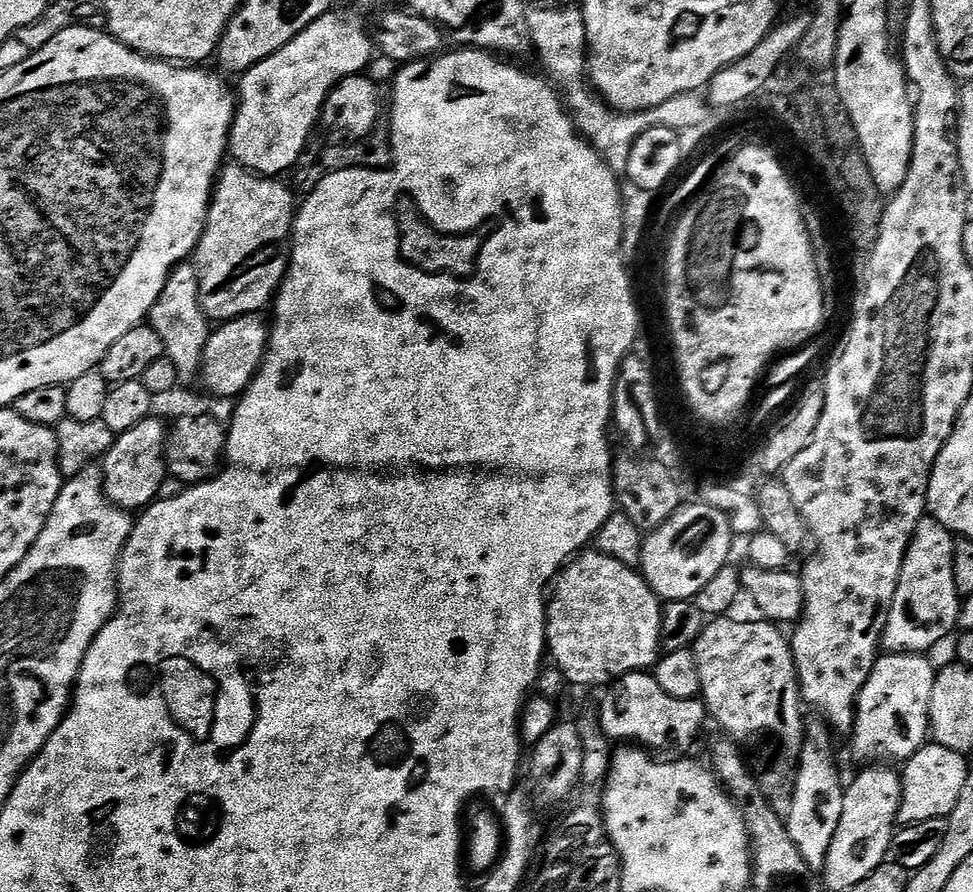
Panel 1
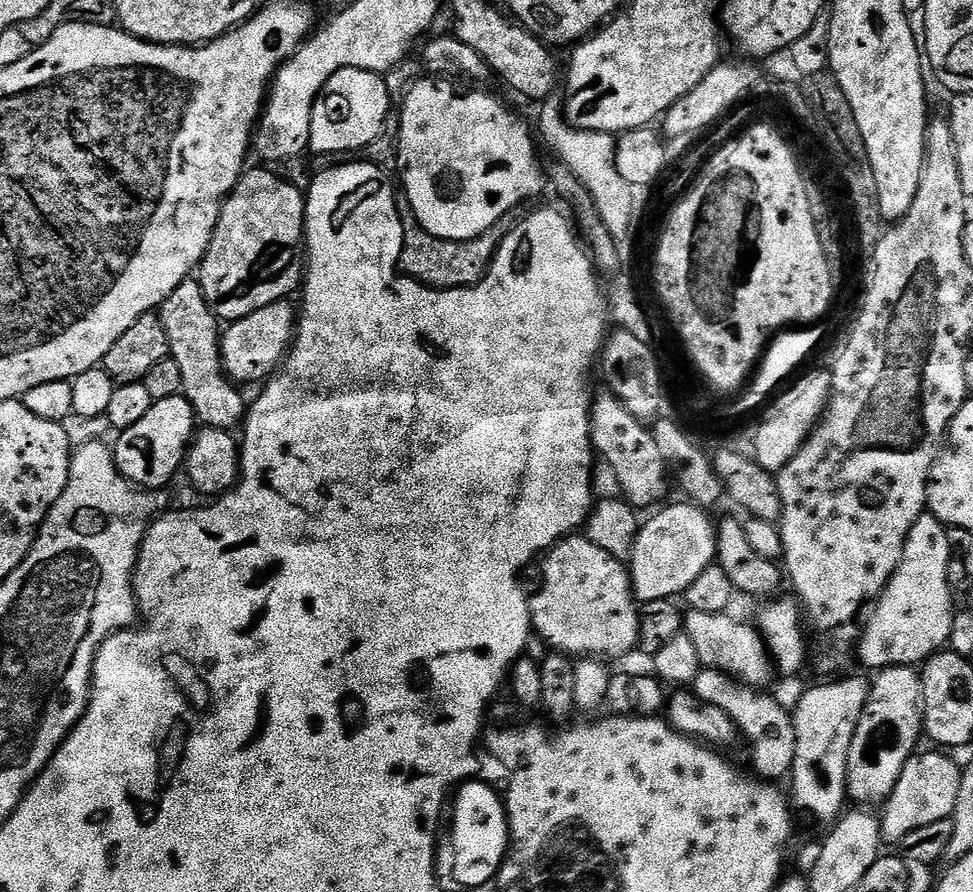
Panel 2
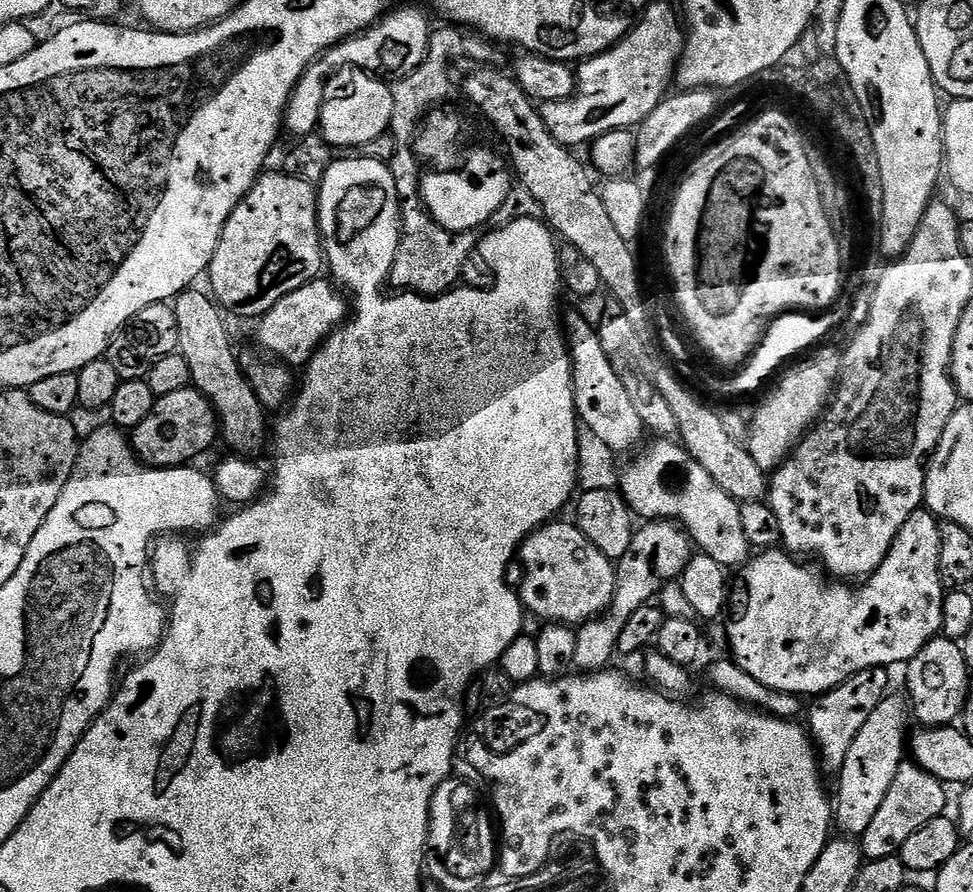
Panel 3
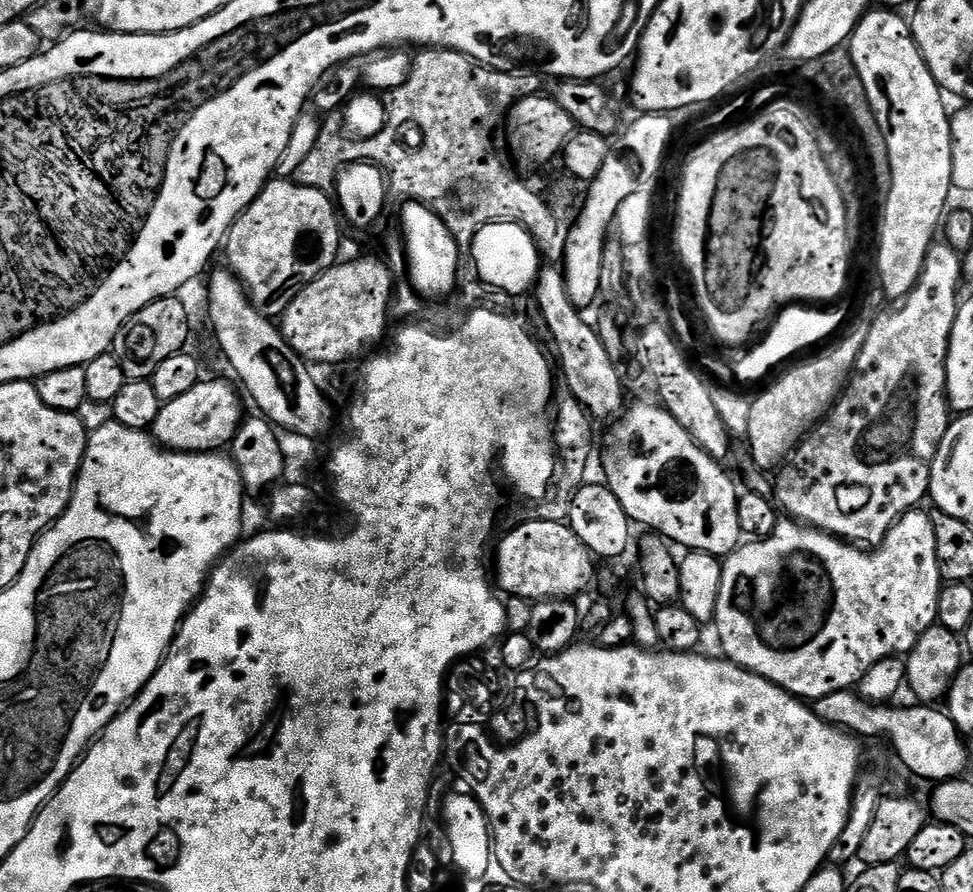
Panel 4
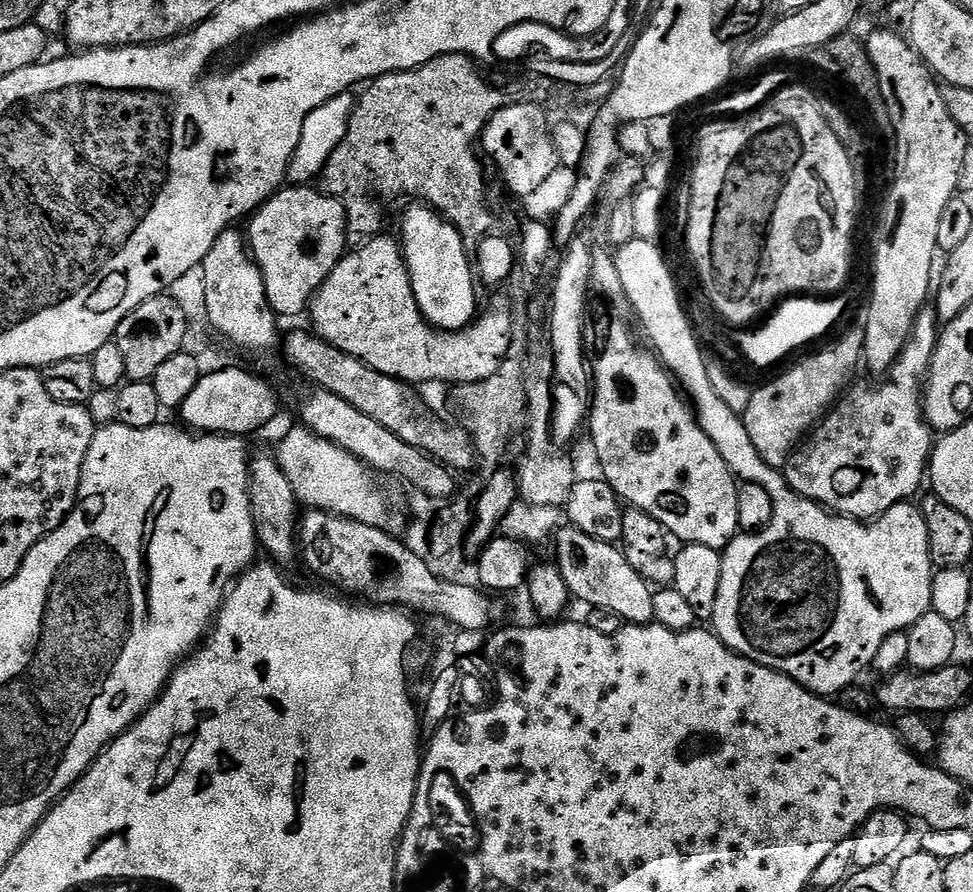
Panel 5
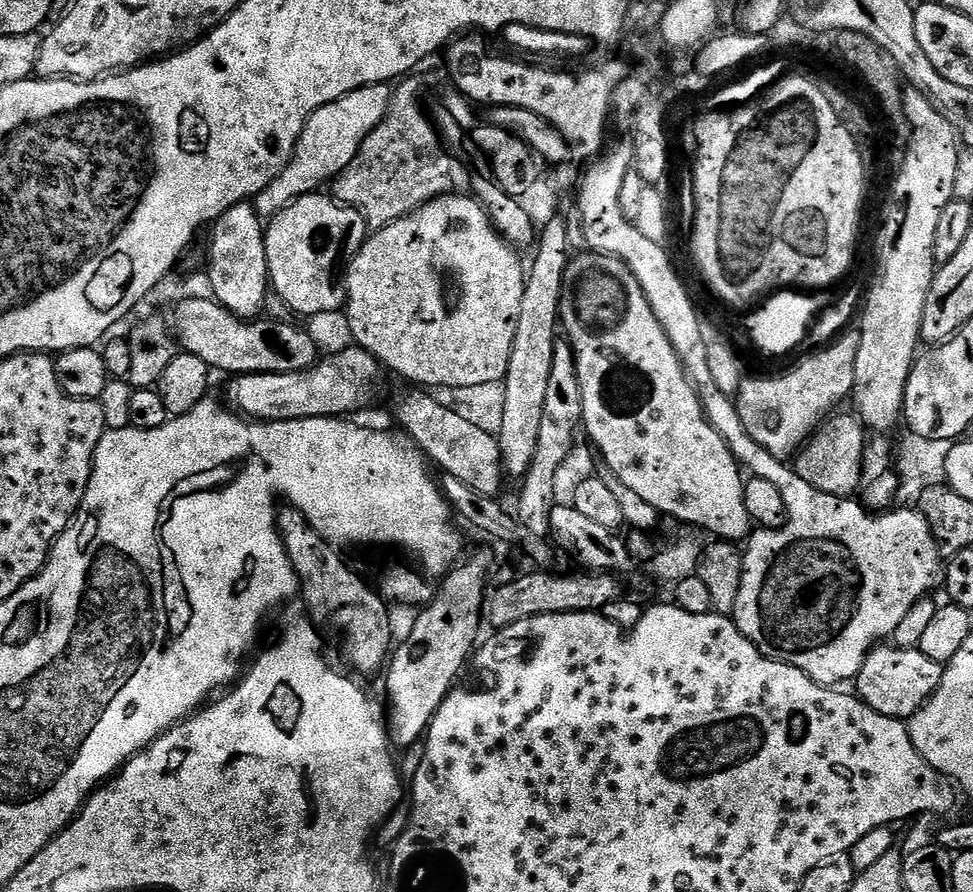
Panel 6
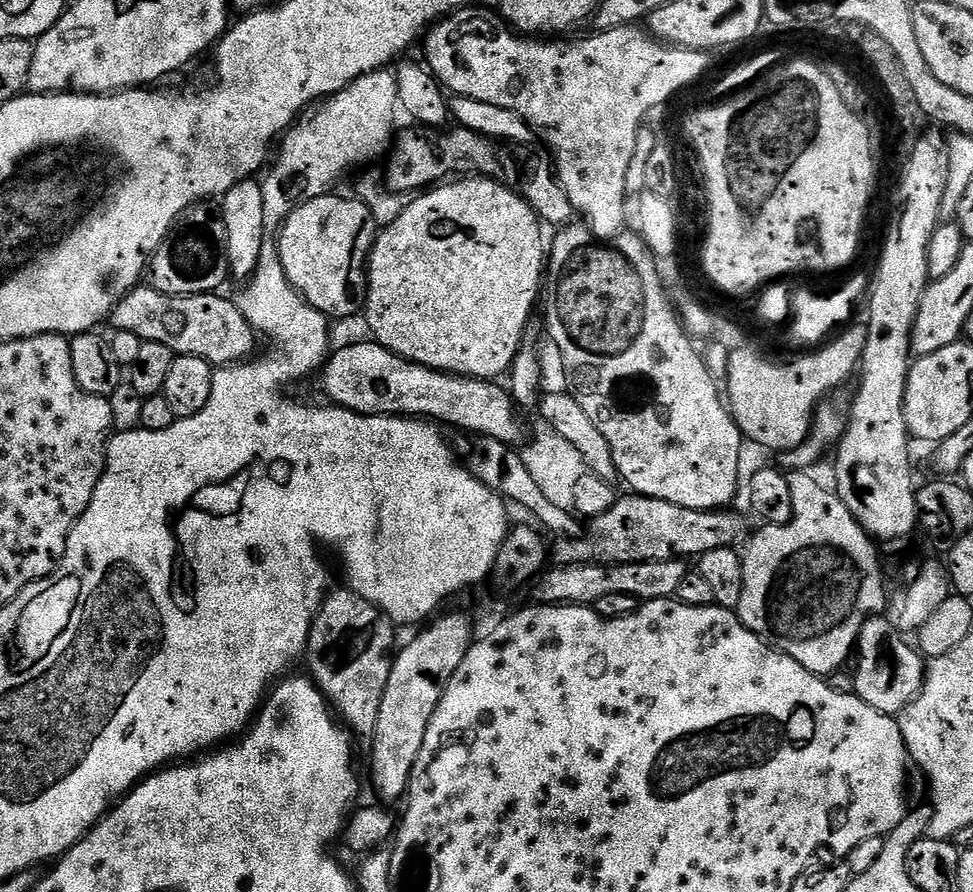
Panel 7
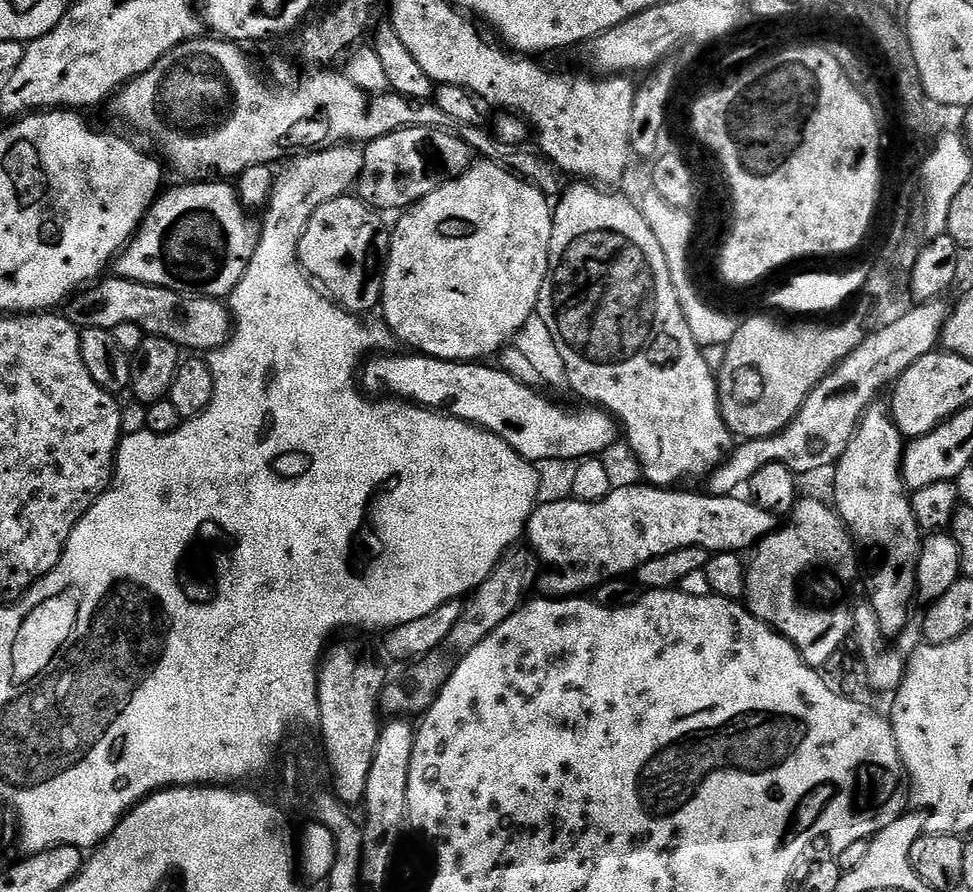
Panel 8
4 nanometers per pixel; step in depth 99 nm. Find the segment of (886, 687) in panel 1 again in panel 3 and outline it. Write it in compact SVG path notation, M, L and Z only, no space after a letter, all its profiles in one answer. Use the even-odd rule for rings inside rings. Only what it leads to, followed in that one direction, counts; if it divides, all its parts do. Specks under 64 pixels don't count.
M895 694L884 697L878 710L874 710L874 714L866 718L866 726L858 730L858 738L854 738L854 746L850 746L846 762L842 762L836 792L834 788L834 824L837 829L844 831L841 833L845 837L858 838L866 830L866 826L870 826L870 821L881 808L882 801L894 782L894 774L898 774L898 766L905 763L906 749L910 744L910 708L901 700Z

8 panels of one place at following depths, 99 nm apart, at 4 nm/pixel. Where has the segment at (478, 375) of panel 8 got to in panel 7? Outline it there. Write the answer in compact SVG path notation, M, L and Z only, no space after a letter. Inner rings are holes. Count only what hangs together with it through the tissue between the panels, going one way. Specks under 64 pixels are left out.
M367 343L348 344L329 355L322 377L324 392L335 407L356 412L359 416L427 418L464 432L476 432L477 437L489 436L509 446L525 443L521 413L505 385L503 388L500 382L439 372L402 358L378 343Z

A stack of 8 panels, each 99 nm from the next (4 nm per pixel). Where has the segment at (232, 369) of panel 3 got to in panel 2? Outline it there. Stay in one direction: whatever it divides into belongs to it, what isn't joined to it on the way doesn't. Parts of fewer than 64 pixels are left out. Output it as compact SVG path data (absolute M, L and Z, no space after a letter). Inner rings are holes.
M199 279L183 280L160 305L158 315L162 330L166 330L168 355L178 362L178 371L182 373L182 394L190 402L197 421L210 428L239 429L246 415L246 400L244 404L240 393L243 391L224 371L220 353L222 324L210 310Z

